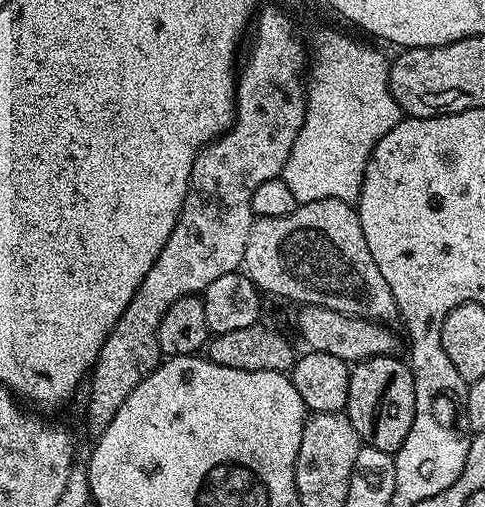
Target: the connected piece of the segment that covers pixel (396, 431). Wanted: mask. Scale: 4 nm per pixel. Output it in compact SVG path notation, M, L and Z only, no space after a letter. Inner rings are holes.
M377 355L353 364L345 415L369 446L391 453L398 451L404 437L408 437L408 429L412 429L412 417L416 417L416 389L409 362L398 355Z

